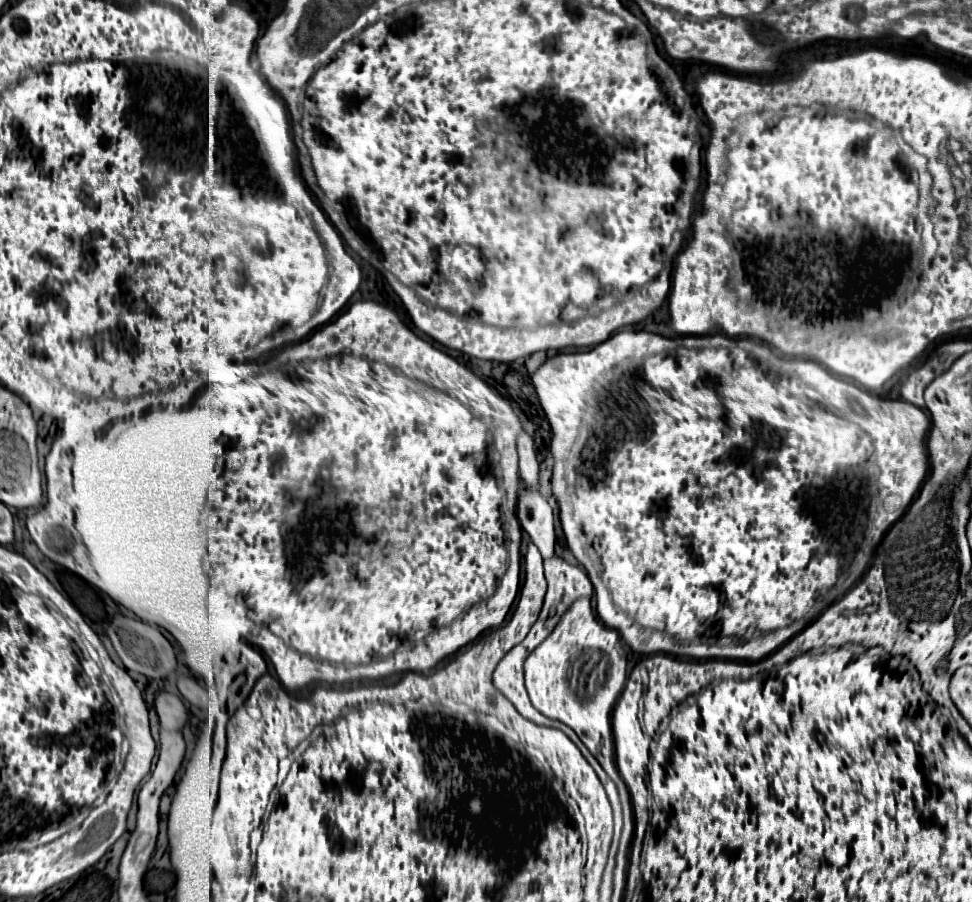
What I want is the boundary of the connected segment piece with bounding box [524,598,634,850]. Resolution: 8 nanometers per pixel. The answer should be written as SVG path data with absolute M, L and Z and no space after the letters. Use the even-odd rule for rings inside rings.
M578 598L574 600L574 604L562 614L562 618L558 620L558 624L554 626L554 630L548 634L548 638L526 658L524 662L524 674L526 674L526 690L528 690L528 696L532 700L532 704L536 706L537 710L540 710L544 716L548 718L554 718L554 720L560 720L564 724L568 724L572 728L583 744L588 748L591 754L594 754L594 758L600 762L600 766L604 768L604 772L612 778L612 782L616 784L618 788L618 794L620 794L620 802L622 802L622 810L624 810L624 828L622 828L622 840L620 844L626 844L624 850L628 850L630 846L630 840L632 840L632 830L634 830L634 814L632 814L632 804L630 804L630 794L626 790L626 784L624 780L620 778L618 770L616 770L616 764L614 764L614 740L612 734L611 715L615 705L614 702L618 700L624 684L627 680L627 657L622 648L622 642L620 642L620 634L614 630L614 628L608 628L592 610L592 604L590 604L590 598ZM586 648L600 648L599 651L608 658L606 666L608 666L607 672L596 672L596 666L594 670L590 670L588 674L582 674L588 684L584 686L578 686L576 692L570 688L570 682L568 682L568 670L570 670L570 658L572 656L580 656Z

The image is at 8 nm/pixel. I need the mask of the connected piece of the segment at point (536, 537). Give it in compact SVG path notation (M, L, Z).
M524 488L518 494L516 516L520 520L522 530L530 536L530 540L538 546L544 558L554 554L554 514L546 498L536 488Z

